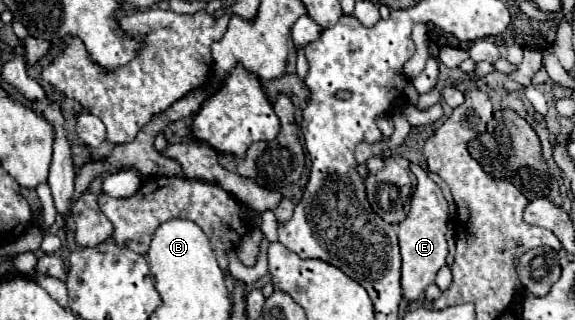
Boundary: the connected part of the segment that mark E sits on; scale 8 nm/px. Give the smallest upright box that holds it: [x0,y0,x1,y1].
[398,163,448,299]

